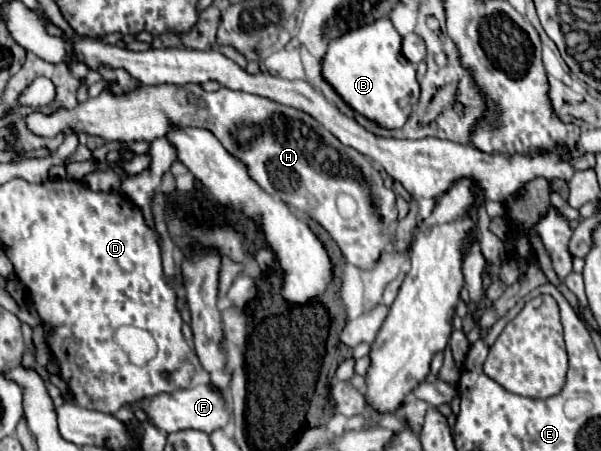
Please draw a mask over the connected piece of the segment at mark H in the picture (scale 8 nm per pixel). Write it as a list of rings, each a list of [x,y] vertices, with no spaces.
[[[160,84],[160,86],[140,86],[134,92],[128,92],[124,96],[112,96],[102,92],[96,98],[88,98],[84,104],[78,104],[72,110],[58,108],[52,114],[32,112],[24,118],[26,128],[44,138],[56,138],[58,134],[88,134],[88,136],[100,136],[106,142],[130,142],[130,140],[146,140],[152,142],[154,138],[162,138],[170,124],[174,126],[198,126],[210,130],[220,144],[234,156],[248,166],[248,174],[252,180],[256,180],[268,194],[274,198],[286,202],[290,208],[300,210],[302,214],[314,218],[320,226],[328,230],[328,234],[334,238],[334,242],[340,246],[344,258],[348,264],[360,266],[360,268],[372,268],[376,260],[380,258],[382,250],[388,250],[392,246],[392,234],[390,224],[396,222],[396,194],[390,188],[384,188],[382,176],[378,170],[370,164],[366,156],[356,152],[354,148],[344,146],[340,140],[330,136],[320,122],[316,122],[310,114],[278,104],[274,100],[236,92],[230,88],[220,88],[216,92],[204,92],[198,84]]]

